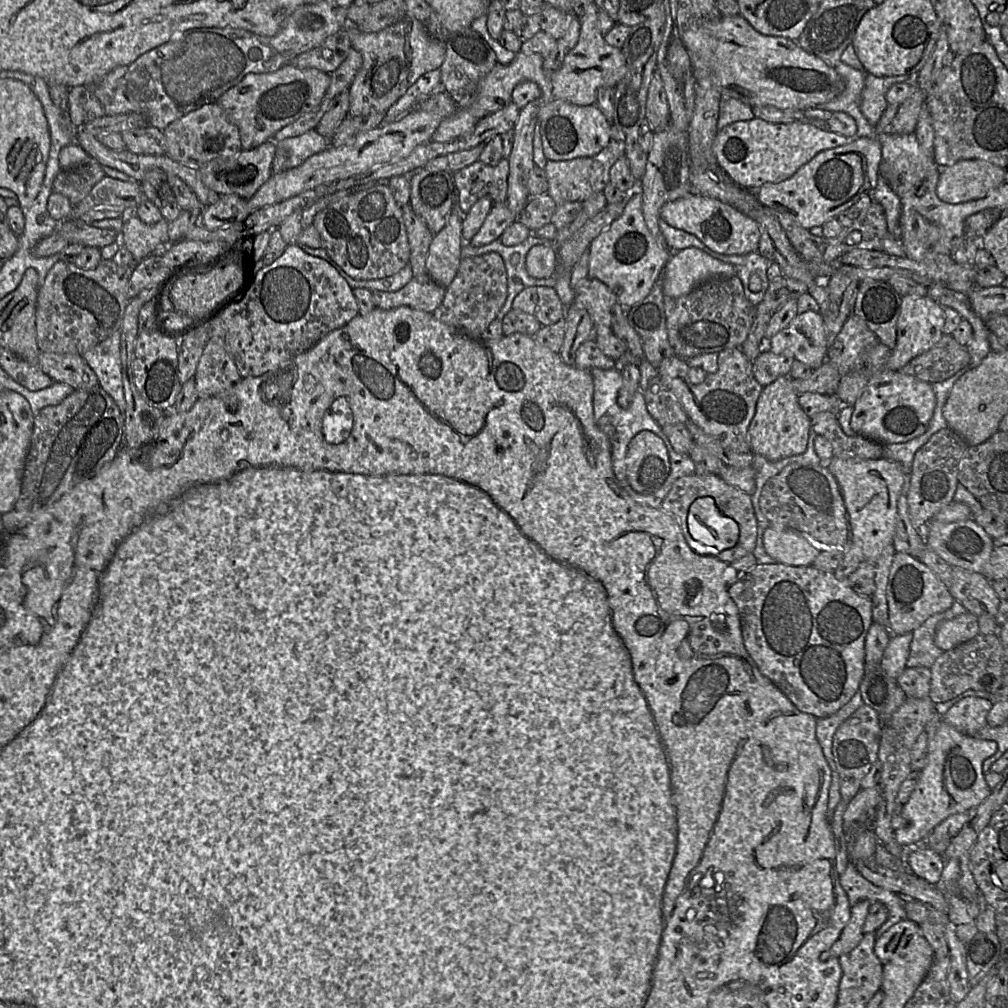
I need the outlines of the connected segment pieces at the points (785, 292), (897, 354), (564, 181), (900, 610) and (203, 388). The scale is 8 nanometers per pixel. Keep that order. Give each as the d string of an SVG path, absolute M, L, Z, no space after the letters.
M778 278L770 282L763 300L756 305L756 316L747 339L740 351L751 361L760 355L760 342L765 337L772 316L788 301L808 293L805 283L791 278Z
M906 296L902 299L897 320L897 340L885 368L900 371L914 358L929 351L943 336L945 308L928 296Z
M611 140L598 154L591 157L564 161L548 161L543 171L546 174L549 195L557 206L568 202L585 202L600 193L609 184L609 173L613 164L625 153L622 141Z
M896 553L889 571L886 586L888 605L888 628L893 635L901 635L920 627L930 616L948 610L955 599L945 585L918 558L905 553Z
M211 336L194 375L199 399L217 396L241 381L235 361L220 336Z

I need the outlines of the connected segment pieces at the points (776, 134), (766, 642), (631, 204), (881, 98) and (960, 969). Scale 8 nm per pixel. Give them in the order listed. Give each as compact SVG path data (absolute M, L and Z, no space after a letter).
M755 117L734 122L718 131L712 148L718 166L733 183L744 189L756 190L766 183L789 179L819 152L849 144L852 140L854 137L821 130L811 124L769 123Z
M783 563L762 564L739 573L728 586L728 593L738 607L744 645L762 675L768 678L802 712L816 718L825 718L836 713L858 692L865 675L865 638L872 620L870 596L857 594L846 579L838 579L833 571L823 571L814 566L792 566Z
M638 183L631 190L621 216L592 240L587 252L588 278L606 284L623 308L630 308L648 296L672 252L660 247L646 226Z
M866 74L865 85L862 93L861 110L869 123L875 127L888 107L886 92L894 84L911 81L908 76L877 77Z
M945 925L945 936L950 955L948 969L950 994L953 1000L959 1003L972 988L966 967L965 944L957 938L952 925Z

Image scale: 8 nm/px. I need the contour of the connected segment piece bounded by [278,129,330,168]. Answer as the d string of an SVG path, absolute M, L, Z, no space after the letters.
M312 129L299 136L284 138L278 141L278 145L288 152L289 168L295 168L312 155L327 149L330 143L328 139Z

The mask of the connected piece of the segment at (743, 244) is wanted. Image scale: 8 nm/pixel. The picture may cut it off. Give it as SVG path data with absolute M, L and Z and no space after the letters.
M687 195L669 201L660 211L660 219L669 226L696 236L707 248L724 255L757 252L760 230L757 223L735 207L702 195Z

